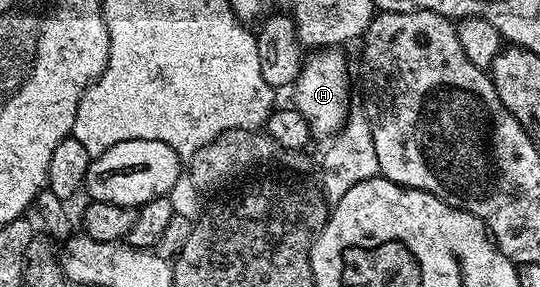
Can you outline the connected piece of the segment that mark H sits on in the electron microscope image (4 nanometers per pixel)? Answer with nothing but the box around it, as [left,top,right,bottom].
[293,47,353,139]

